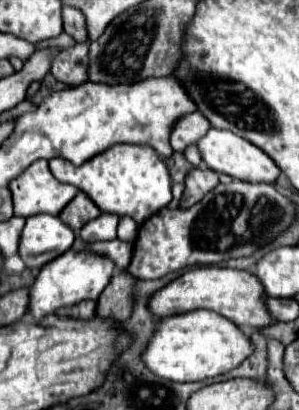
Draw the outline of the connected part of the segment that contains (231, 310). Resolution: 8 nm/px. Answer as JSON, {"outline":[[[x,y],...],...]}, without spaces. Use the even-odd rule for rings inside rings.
{"outline":[[[194,266],[188,272],[184,272],[184,276],[178,276],[164,288],[156,290],[148,300],[148,310],[156,316],[168,316],[206,308],[222,314],[236,326],[256,330],[274,322],[262,304],[262,296],[264,296],[262,284],[256,280],[256,276],[252,276],[246,270],[224,268],[224,266]]]}

